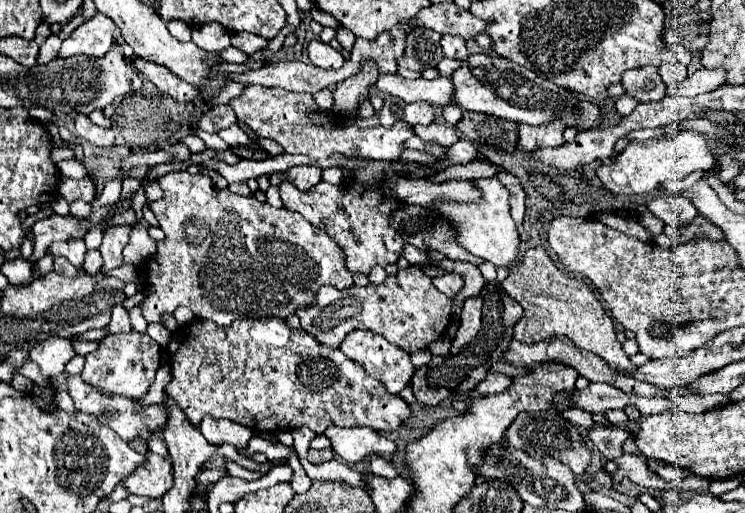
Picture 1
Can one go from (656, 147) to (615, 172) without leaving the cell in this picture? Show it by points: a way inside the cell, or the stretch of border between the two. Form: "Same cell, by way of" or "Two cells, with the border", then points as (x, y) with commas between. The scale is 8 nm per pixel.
Same cell, by way of (634, 161)

